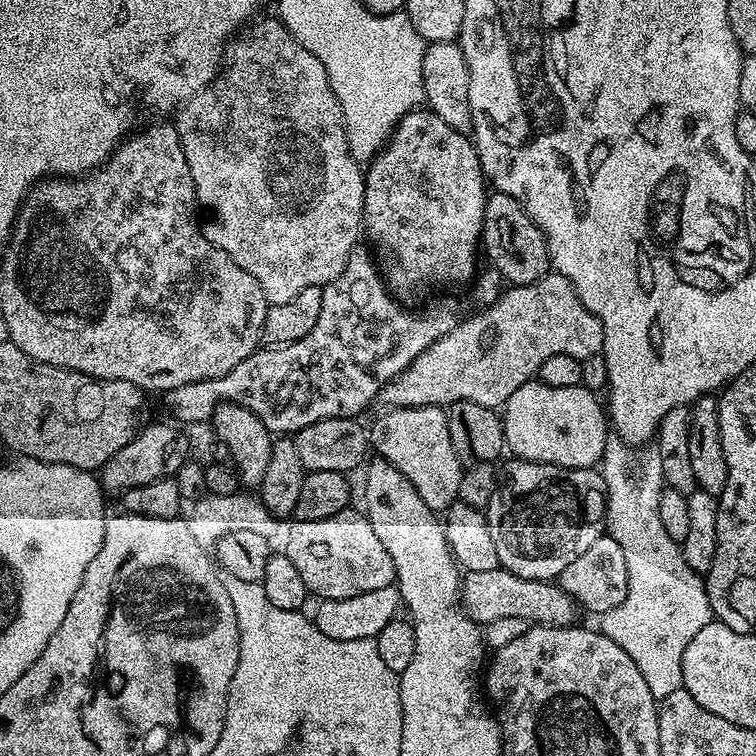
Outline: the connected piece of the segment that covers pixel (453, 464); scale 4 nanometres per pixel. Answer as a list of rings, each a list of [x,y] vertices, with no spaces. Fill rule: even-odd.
[[[418,406],[417,408],[390,408],[381,411],[381,416],[373,422],[372,428],[370,424],[370,444],[374,449],[377,457],[389,460],[402,475],[404,475],[409,482],[414,486],[414,490],[418,490],[418,494],[422,498],[422,502],[426,502],[426,506],[430,506],[433,512],[440,514],[448,509],[452,504],[457,503],[460,495],[460,480],[464,477],[464,468],[458,453],[454,450],[454,442],[450,442],[450,430],[448,429],[448,413],[443,407],[440,406]]]

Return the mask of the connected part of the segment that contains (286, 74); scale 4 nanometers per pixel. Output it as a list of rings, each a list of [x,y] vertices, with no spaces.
[[[278,18],[255,24],[251,25],[249,36],[241,35],[223,49],[222,67],[216,79],[203,92],[194,94],[180,105],[174,123],[182,142],[182,154],[186,154],[186,166],[190,166],[190,178],[194,178],[197,205],[208,211],[208,221],[205,219],[202,224],[204,236],[218,246],[218,250],[234,258],[246,274],[254,274],[254,278],[258,278],[258,286],[262,286],[262,294],[266,294],[269,305],[273,305],[290,302],[294,294],[302,294],[302,290],[310,286],[323,288],[342,274],[352,249],[357,247],[359,240],[356,239],[362,236],[364,172],[362,165],[350,154],[342,106],[338,106],[338,98],[330,86],[330,78],[326,78],[322,62],[318,62],[318,58],[314,58],[314,54],[310,54],[310,50],[306,50],[306,46],[302,46],[302,42],[298,42],[298,38],[294,38]]]

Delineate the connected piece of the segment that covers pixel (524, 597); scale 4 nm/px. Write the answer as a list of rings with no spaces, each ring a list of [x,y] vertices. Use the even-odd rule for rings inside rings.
[[[501,567],[494,570],[464,572],[460,586],[460,604],[468,613],[468,616],[481,626],[494,622],[498,618],[522,618],[529,626],[545,624],[551,628],[571,628],[577,623],[578,605],[570,594],[566,594],[560,589],[559,583],[522,578],[518,574],[508,572]]]

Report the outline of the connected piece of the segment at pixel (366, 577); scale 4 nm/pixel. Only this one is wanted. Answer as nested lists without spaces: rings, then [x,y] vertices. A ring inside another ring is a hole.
[[[345,510],[321,520],[293,519],[284,540],[283,555],[294,562],[309,593],[320,600],[351,598],[367,591],[390,587],[396,579],[394,562],[378,542],[374,526],[363,511]]]

